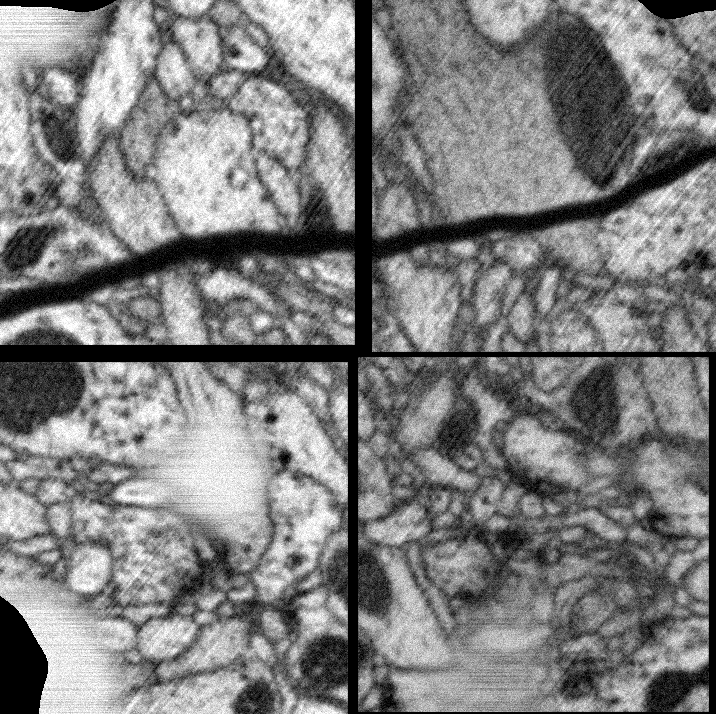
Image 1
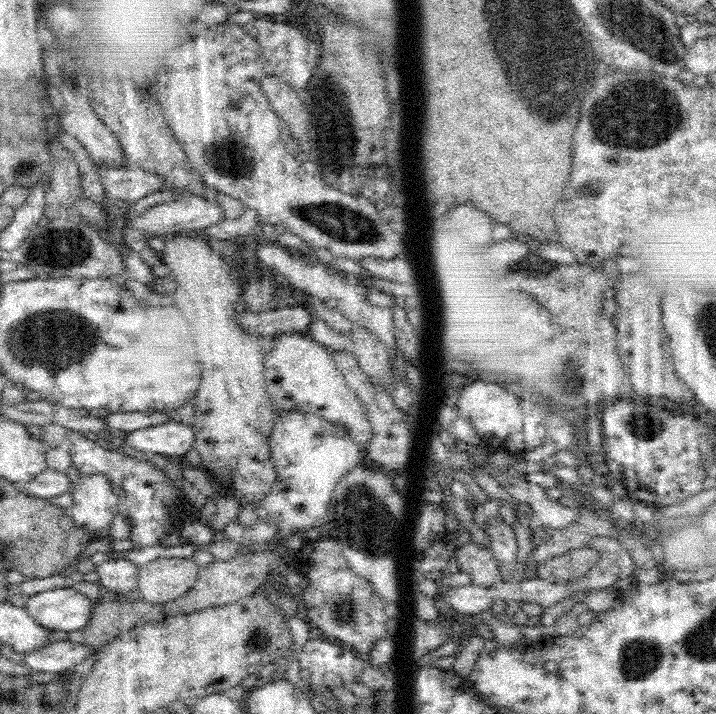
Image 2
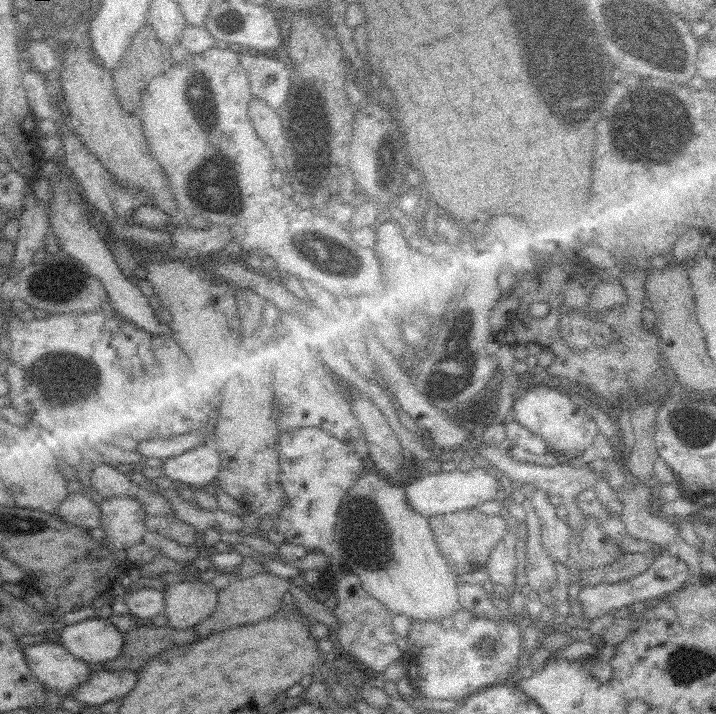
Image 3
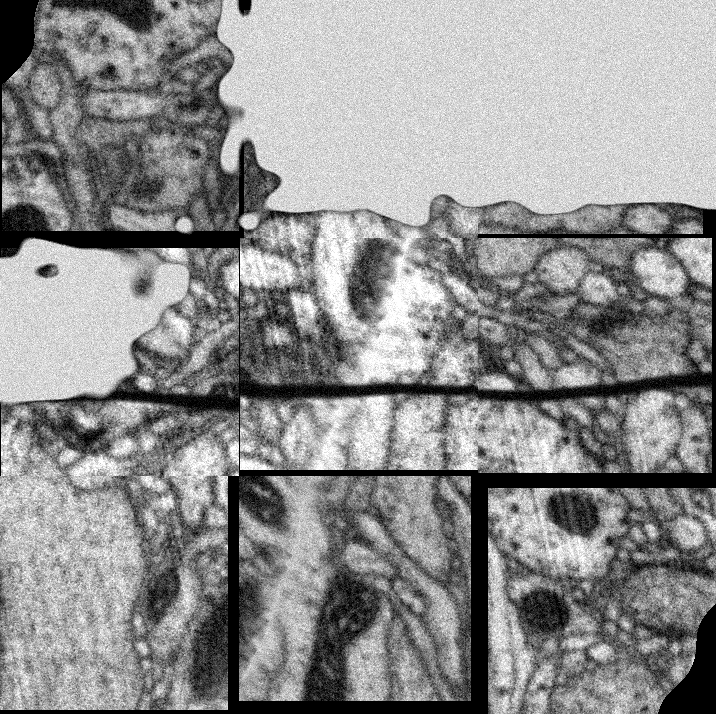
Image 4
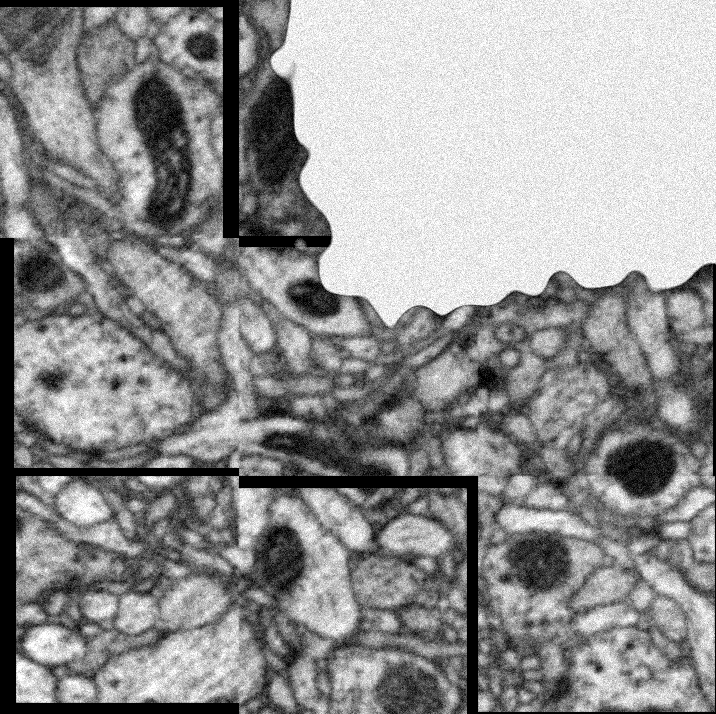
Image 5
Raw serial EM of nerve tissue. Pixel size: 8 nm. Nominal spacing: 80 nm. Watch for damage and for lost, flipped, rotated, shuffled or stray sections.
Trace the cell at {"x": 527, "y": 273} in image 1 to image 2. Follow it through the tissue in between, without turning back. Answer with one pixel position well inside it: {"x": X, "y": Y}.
{"x": 466, "y": 220}

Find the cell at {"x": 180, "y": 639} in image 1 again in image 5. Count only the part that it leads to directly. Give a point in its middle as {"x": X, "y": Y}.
{"x": 136, "y": 612}

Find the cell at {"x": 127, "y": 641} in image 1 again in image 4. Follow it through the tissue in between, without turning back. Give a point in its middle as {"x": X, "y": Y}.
{"x": 601, "y": 288}

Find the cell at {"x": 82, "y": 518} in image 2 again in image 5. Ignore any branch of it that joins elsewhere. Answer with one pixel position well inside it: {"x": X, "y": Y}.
{"x": 81, "y": 503}

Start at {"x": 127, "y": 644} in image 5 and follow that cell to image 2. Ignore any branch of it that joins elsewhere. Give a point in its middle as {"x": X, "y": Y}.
{"x": 108, "y": 620}

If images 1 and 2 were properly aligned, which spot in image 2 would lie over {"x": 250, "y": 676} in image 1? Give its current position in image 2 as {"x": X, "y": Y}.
{"x": 253, "y": 622}

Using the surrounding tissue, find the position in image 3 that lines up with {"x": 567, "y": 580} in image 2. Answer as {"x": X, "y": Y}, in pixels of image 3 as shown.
{"x": 620, "y": 590}

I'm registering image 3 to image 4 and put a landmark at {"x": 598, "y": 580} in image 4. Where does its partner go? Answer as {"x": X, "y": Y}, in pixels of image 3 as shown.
{"x": 21, "y": 326}

